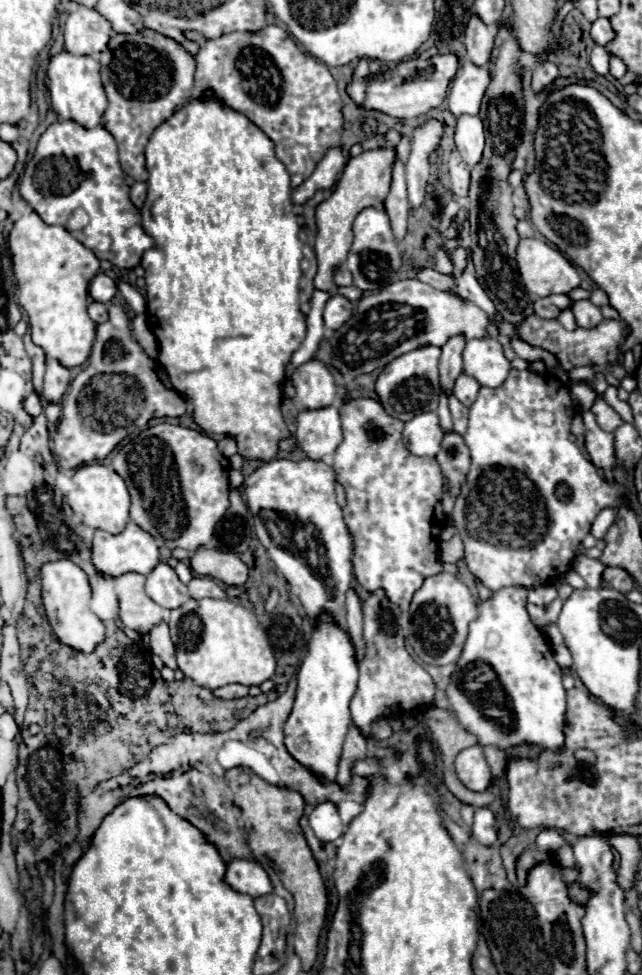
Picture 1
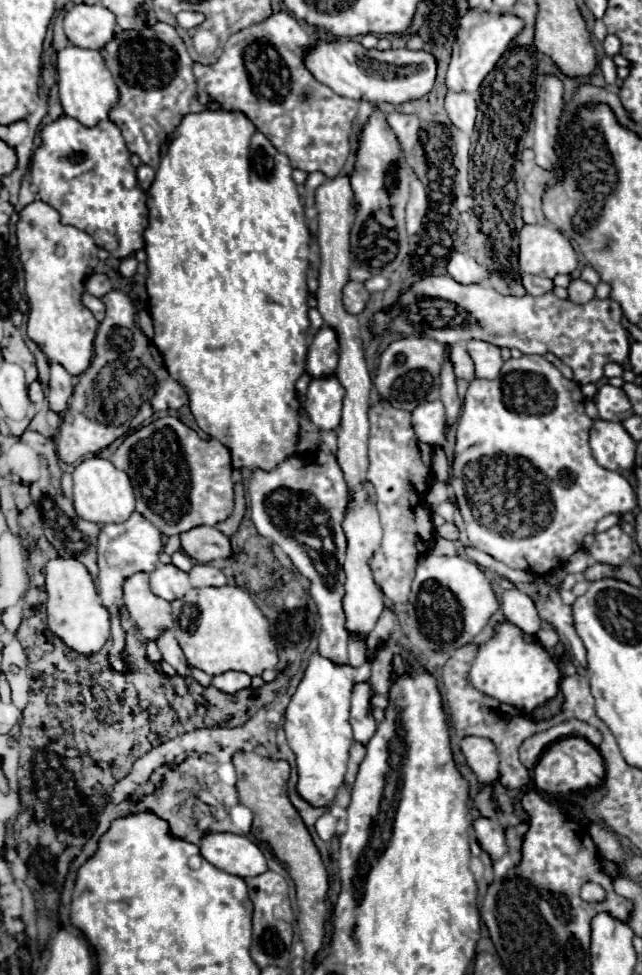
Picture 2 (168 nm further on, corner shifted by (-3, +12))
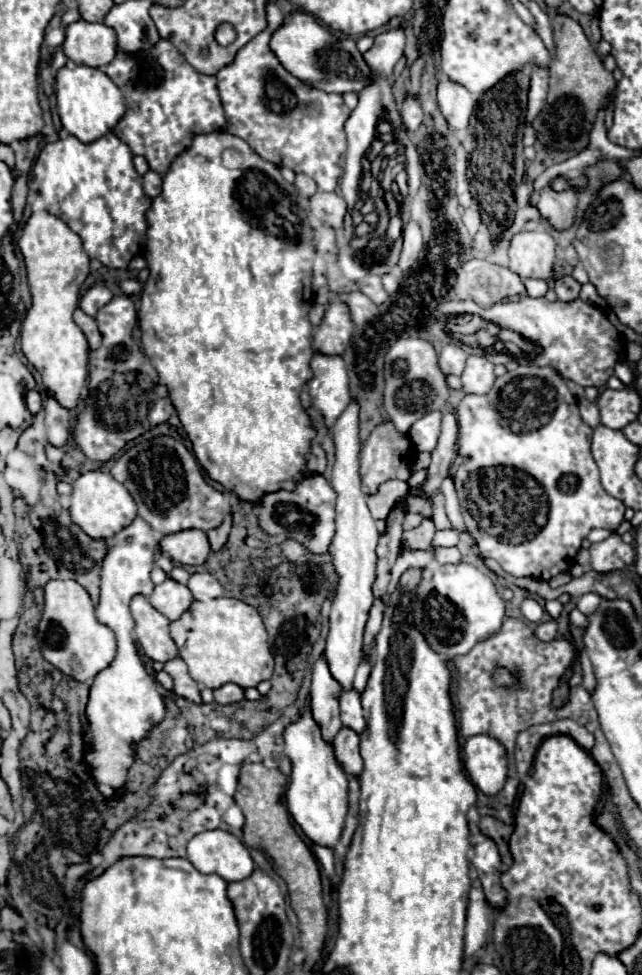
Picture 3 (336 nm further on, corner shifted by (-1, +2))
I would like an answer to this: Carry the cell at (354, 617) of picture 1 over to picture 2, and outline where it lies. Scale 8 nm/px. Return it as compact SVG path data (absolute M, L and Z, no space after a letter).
M353 636L349 648L351 648L351 660L349 660L349 664L353 668L357 668L357 666L361 666L361 664L367 662L367 658L365 658L365 638Z

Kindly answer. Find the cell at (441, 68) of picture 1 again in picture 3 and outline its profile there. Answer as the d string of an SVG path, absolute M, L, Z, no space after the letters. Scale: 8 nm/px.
M303 12L293 14L291 22L285 22L273 34L271 50L295 78L329 94L341 94L341 96L347 92L359 94L365 88L365 82L369 82L371 70L369 66L365 66L365 58L357 50L355 40L353 38L339 40L313 16Z

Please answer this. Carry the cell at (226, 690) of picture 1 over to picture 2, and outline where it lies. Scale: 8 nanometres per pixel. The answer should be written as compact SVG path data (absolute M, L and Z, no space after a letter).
M225 672L225 674L219 674L213 678L213 686L221 692L227 692L227 694L235 694L243 688L249 688L251 686L251 678L245 674L245 672Z

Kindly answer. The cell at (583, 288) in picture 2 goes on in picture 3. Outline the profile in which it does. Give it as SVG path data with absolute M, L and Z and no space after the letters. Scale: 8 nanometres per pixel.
M571 276L557 278L555 280L555 292L557 292L557 296L559 296L561 302L573 302L581 294L581 284L577 280L573 280Z

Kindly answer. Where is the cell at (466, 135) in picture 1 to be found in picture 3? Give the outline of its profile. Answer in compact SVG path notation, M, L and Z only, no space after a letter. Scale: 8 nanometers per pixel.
M443 80L437 86L437 94L439 94L439 110L447 120L447 124L455 130L465 130L469 126L469 118L473 114L477 98L461 84L449 80Z

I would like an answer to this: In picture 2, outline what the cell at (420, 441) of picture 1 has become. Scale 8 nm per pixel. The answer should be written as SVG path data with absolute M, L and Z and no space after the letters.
M439 400L419 404L411 414L411 424L419 442L441 446L445 442L445 408Z

